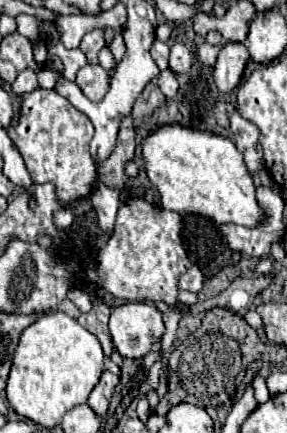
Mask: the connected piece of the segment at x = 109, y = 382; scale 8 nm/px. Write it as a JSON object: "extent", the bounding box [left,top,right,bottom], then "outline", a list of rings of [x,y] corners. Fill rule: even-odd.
{"extent":[87,372,119,416],"outline":[[[103,372],[99,384],[93,388],[93,392],[89,394],[89,400],[87,400],[87,406],[97,414],[97,416],[105,416],[107,414],[107,408],[109,408],[109,398],[115,390],[115,386],[119,384],[119,376],[111,374],[111,372]]]}

